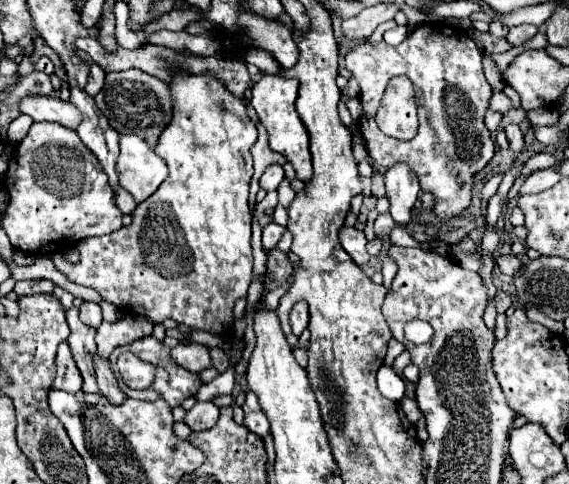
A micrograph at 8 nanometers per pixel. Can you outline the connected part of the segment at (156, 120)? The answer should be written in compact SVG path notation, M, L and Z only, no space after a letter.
M126 69L120 73L108 73L102 91L94 99L96 99L98 109L108 117L110 127L114 127L120 135L132 133L132 135L146 139L146 143L152 149L156 147L162 131L172 121L174 99L172 99L170 87L166 83L158 81L156 77L146 75L140 69Z

